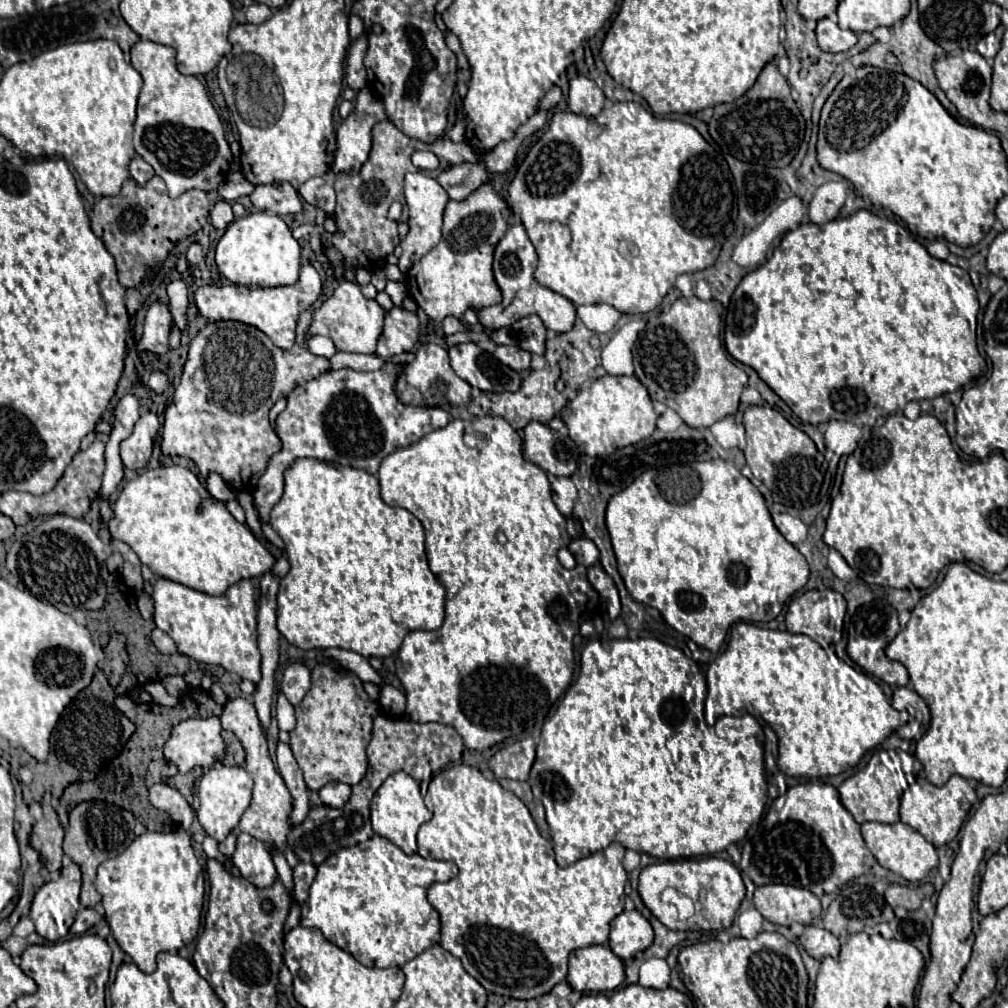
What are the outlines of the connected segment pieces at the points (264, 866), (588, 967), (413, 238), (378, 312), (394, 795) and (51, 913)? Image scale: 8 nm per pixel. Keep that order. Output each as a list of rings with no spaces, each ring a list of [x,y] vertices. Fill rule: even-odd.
[[[248,833],[238,835],[232,861],[240,869],[240,875],[260,889],[272,887],[272,883],[278,881],[278,873],[272,863],[268,847]]]
[[[590,945],[570,953],[568,983],[580,993],[600,993],[620,987],[626,979],[624,963],[608,945]]]
[[[408,173],[406,183],[404,183],[404,193],[406,193],[406,203],[410,209],[410,219],[408,219],[408,235],[400,241],[402,247],[402,257],[398,261],[398,267],[402,273],[406,273],[414,261],[418,261],[424,253],[428,253],[438,241],[440,241],[440,229],[442,229],[442,217],[448,205],[448,193],[444,187],[440,187],[438,181],[426,181],[424,173]]]
[[[342,281],[332,297],[328,297],[316,311],[314,319],[308,329],[308,339],[314,335],[324,335],[330,337],[336,345],[338,351],[350,351],[350,353],[374,353],[378,337],[382,335],[382,325],[384,325],[384,315],[386,311],[374,301],[374,299],[364,299],[360,293],[358,283],[352,281]]]
[[[398,771],[394,775],[390,775],[382,785],[380,789],[376,791],[374,799],[372,799],[372,805],[370,805],[370,819],[372,819],[372,829],[390,839],[392,843],[396,843],[406,855],[412,855],[416,853],[416,833],[420,829],[422,823],[430,821],[432,819],[432,813],[426,809],[424,805],[424,799],[420,795],[420,785],[418,781],[414,781],[408,773],[404,771]]]
[[[74,863],[73,881],[69,881],[69,874],[65,874],[40,887],[30,909],[30,919],[34,919],[38,935],[42,935],[48,941],[58,941],[68,935],[81,907],[81,884],[81,870]]]

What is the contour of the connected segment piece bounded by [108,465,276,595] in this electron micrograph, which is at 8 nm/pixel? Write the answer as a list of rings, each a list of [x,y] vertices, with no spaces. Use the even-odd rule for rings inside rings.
[[[160,465],[128,481],[114,503],[114,519],[108,523],[108,529],[114,539],[128,543],[154,575],[208,595],[224,595],[230,585],[240,579],[260,577],[272,571],[276,563],[270,549],[248,529],[248,525],[238,523],[226,505],[214,499],[190,469],[180,465]]]

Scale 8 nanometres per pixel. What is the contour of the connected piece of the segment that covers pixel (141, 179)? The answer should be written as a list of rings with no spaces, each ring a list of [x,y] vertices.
[[[134,157],[130,161],[130,175],[138,185],[144,185],[150,177],[154,177],[154,169],[142,157]]]

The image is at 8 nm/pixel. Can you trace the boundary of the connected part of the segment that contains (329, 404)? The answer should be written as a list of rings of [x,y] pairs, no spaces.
[[[386,363],[380,371],[328,371],[288,395],[286,409],[276,419],[276,433],[282,441],[282,451],[268,461],[266,473],[254,491],[254,505],[260,519],[268,521],[270,509],[284,493],[284,471],[296,459],[314,457],[354,469],[376,473],[380,461],[398,447],[408,447],[426,433],[442,429],[450,415],[442,407],[412,407],[402,405],[394,393],[396,365]]]

